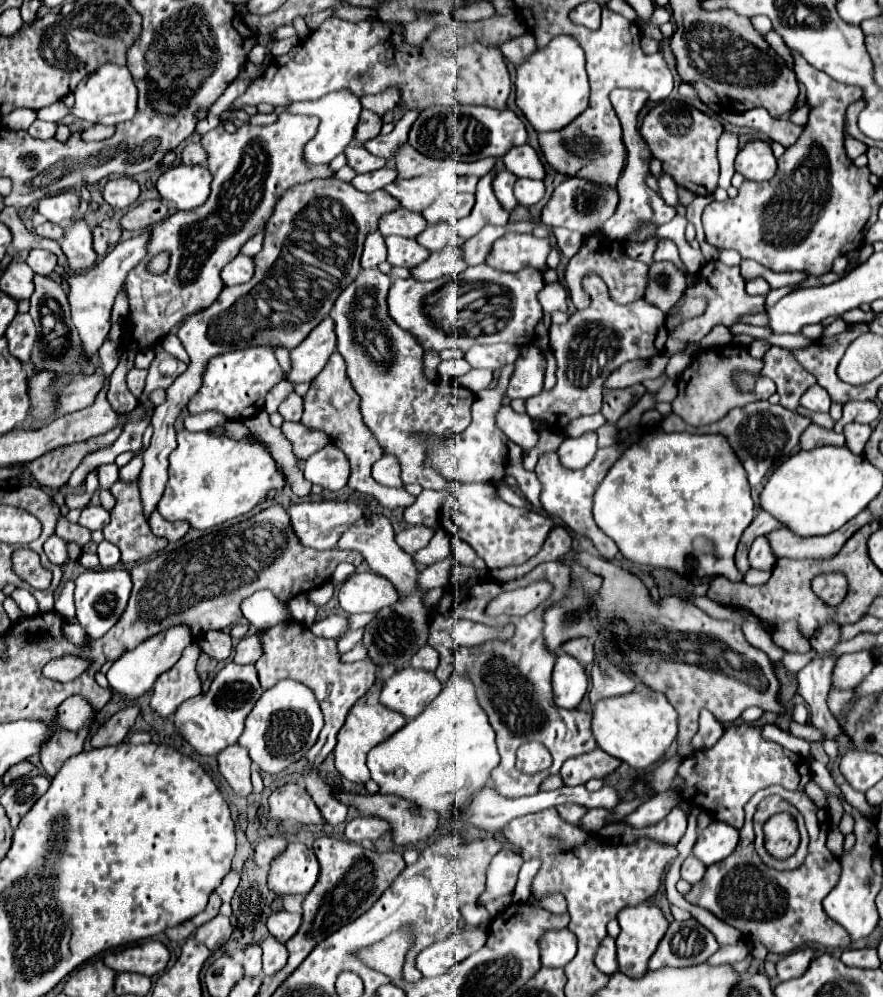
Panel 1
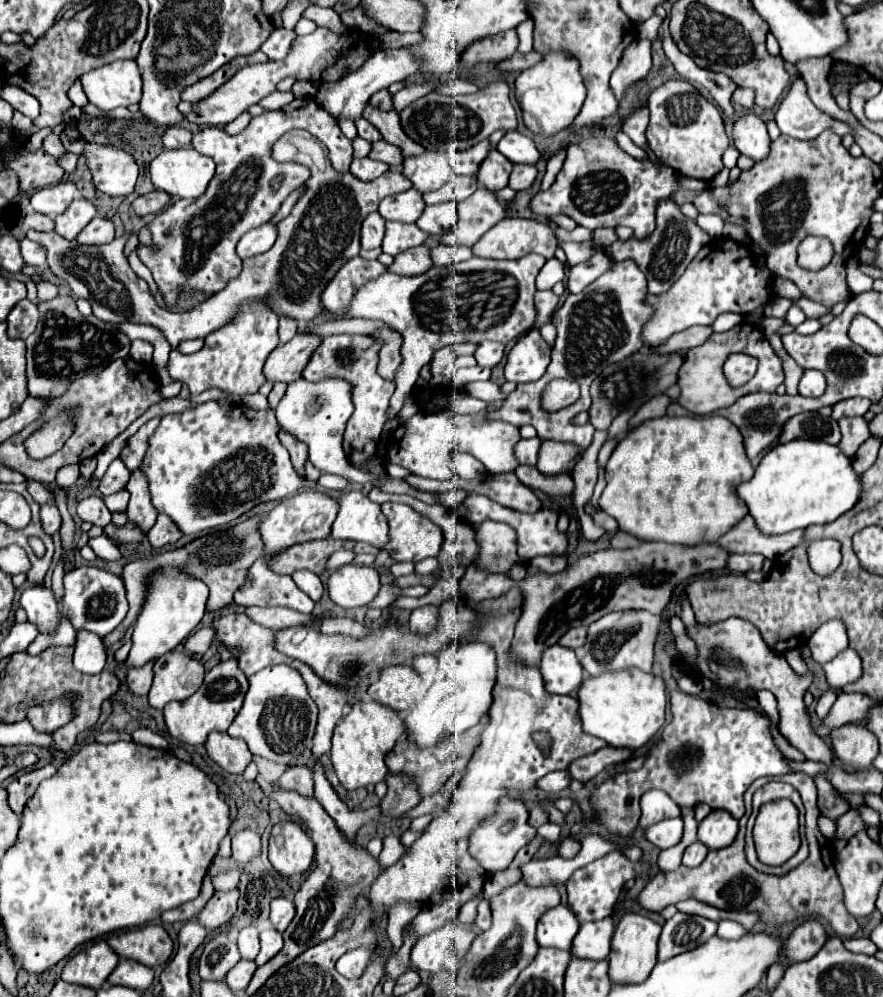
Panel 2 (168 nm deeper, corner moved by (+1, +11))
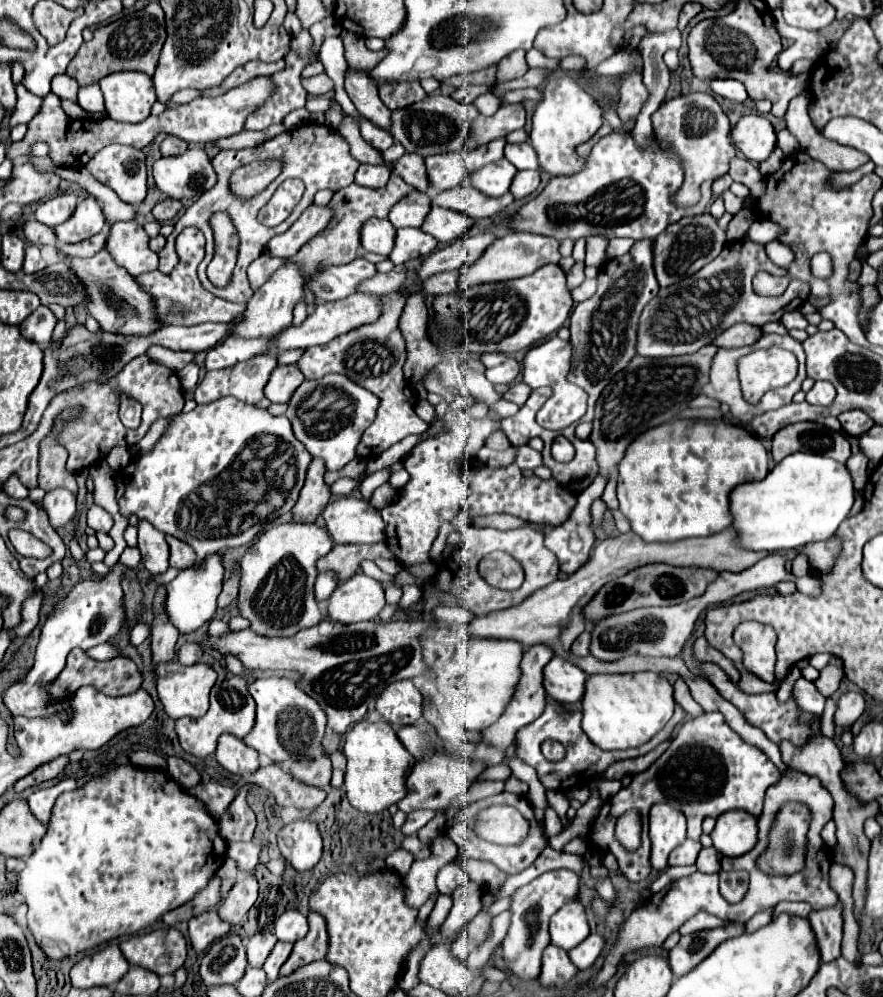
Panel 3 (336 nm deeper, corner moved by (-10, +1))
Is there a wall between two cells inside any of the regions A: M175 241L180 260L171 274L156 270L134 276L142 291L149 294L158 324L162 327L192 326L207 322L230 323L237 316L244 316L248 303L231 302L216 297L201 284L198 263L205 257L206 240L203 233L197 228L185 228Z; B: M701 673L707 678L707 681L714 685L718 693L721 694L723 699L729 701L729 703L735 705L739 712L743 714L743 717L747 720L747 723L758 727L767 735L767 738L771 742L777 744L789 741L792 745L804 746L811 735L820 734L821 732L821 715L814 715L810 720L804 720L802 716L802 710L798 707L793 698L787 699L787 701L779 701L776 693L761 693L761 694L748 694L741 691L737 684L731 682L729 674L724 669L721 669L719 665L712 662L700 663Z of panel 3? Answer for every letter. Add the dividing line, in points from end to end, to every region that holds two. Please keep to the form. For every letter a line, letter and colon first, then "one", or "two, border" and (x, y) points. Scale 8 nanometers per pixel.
A: one
B: one

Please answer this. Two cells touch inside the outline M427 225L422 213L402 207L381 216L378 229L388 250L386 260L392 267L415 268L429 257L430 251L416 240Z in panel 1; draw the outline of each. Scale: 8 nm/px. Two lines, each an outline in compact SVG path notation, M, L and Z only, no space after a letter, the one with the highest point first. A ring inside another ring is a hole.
M396 208L393 212L383 214L378 222L378 229L383 237L396 235L416 239L428 222L420 212Z
M396 235L387 236L384 239L388 250L386 260L392 267L415 268L430 255L430 251L420 246L416 239Z

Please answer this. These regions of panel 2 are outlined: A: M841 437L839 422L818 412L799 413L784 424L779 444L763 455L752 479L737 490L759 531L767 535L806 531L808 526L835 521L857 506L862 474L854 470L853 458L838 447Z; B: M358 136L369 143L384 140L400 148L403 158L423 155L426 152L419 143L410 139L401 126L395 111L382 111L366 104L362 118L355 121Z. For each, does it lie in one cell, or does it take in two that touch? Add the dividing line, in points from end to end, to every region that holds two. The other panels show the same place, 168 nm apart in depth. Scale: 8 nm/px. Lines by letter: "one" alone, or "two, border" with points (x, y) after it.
A: two, border (779, 443), (795, 438), (806, 438), (830, 442), (837, 446)
B: two, border (362, 118), (365, 118), (380, 133), (383, 139)

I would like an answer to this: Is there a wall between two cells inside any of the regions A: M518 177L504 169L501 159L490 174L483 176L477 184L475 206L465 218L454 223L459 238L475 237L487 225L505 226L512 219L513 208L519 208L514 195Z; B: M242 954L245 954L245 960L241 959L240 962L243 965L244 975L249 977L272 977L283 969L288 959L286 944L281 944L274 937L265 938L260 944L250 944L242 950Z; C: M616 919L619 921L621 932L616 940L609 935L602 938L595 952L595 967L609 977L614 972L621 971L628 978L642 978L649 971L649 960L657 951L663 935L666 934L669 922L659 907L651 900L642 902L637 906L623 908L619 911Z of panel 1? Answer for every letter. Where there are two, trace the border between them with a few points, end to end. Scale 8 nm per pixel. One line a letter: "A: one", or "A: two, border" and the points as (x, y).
A: two, border (502, 168), (492, 178), (491, 187), (496, 200), (511, 214)
B: two, border (260, 944), (261, 960), (261, 975)
C: two, border (616, 940), (615, 956), (618, 970)

